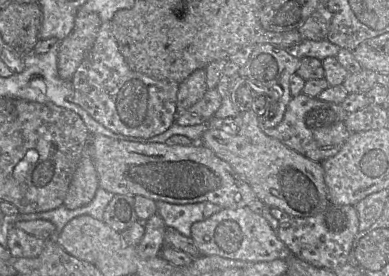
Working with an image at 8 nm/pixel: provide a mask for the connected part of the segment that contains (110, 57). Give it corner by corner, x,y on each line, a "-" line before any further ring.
102,23
92,48
71,80
73,102
114,133
150,138
165,132
178,115
179,83
159,80
132,70
118,49
110,23

